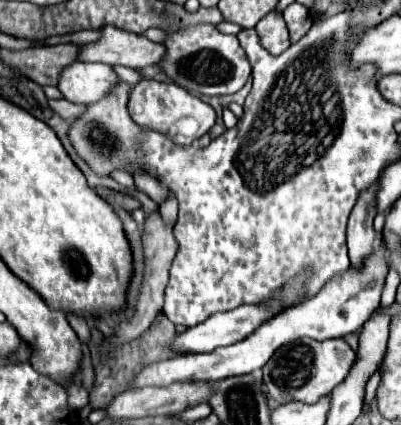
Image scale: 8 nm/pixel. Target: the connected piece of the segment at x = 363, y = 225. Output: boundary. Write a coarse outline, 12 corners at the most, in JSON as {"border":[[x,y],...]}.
{"border":[[377,183],[357,197],[347,225],[353,267],[373,251],[373,195]]}

